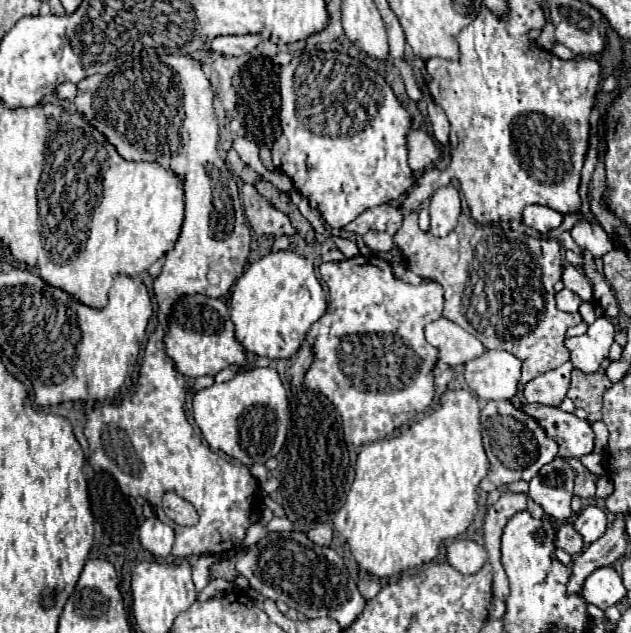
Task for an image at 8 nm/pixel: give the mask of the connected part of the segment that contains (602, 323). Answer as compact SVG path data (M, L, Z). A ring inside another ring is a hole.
M605 315L597 317L597 321L589 325L585 335L565 339L565 345L571 353L571 363L583 373L595 373L601 367L601 363L609 357L613 335L613 323Z

